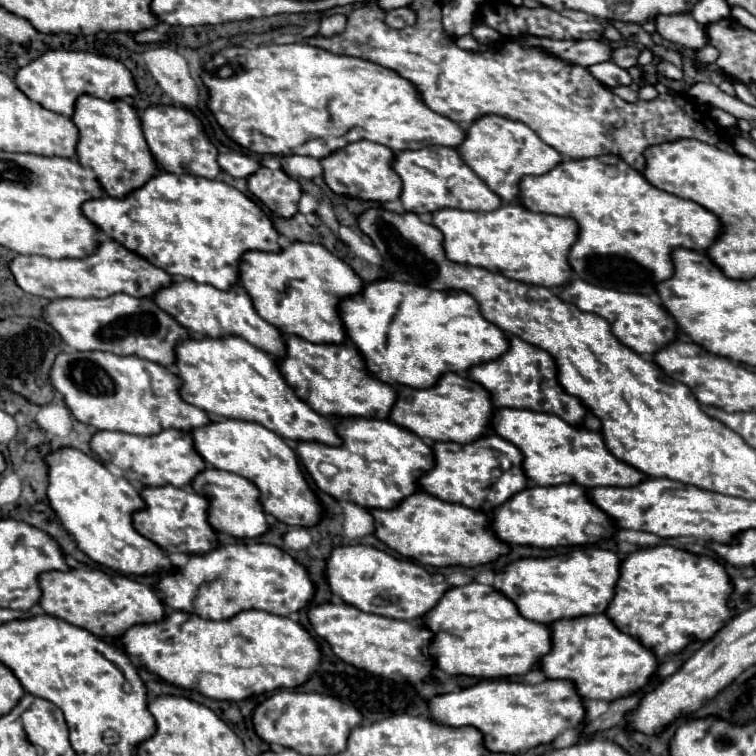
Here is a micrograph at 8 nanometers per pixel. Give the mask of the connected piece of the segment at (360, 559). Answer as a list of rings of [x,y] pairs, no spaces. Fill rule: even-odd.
[[[368,545],[336,547],[326,559],[324,575],[330,585],[330,591],[344,603],[354,605],[366,613],[376,613],[402,621],[414,621],[422,617],[436,605],[442,593],[450,589],[450,585],[446,583],[434,585],[430,571],[426,571],[422,565],[408,559],[396,559]]]

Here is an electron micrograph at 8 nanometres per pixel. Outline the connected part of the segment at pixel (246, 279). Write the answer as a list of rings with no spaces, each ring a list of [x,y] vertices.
[[[296,241],[288,247],[284,247],[278,253],[264,253],[264,251],[246,251],[240,259],[240,271],[238,271],[238,283],[248,291],[252,297],[254,309],[262,319],[266,319],[270,325],[274,325],[280,333],[298,335],[310,343],[342,343],[346,333],[338,315],[338,303],[340,299],[360,293],[364,283],[362,279],[336,255],[332,255],[324,245],[320,243],[302,243]]]

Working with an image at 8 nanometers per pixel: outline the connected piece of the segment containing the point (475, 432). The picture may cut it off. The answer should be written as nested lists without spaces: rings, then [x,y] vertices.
[[[444,373],[438,383],[428,389],[398,387],[398,399],[388,413],[388,421],[412,431],[424,441],[470,443],[490,427],[492,411],[490,395],[478,383],[456,373]]]

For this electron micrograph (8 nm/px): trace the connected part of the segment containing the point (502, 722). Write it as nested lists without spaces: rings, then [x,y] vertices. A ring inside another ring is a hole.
[[[488,679],[472,687],[460,689],[456,693],[430,697],[428,709],[434,723],[450,725],[450,727],[466,727],[466,725],[476,727],[484,735],[484,747],[492,753],[520,753],[540,743],[550,743],[556,739],[558,733],[562,733],[564,729],[574,729],[584,719],[584,707],[570,681],[542,681],[538,685],[526,685],[506,679]]]

